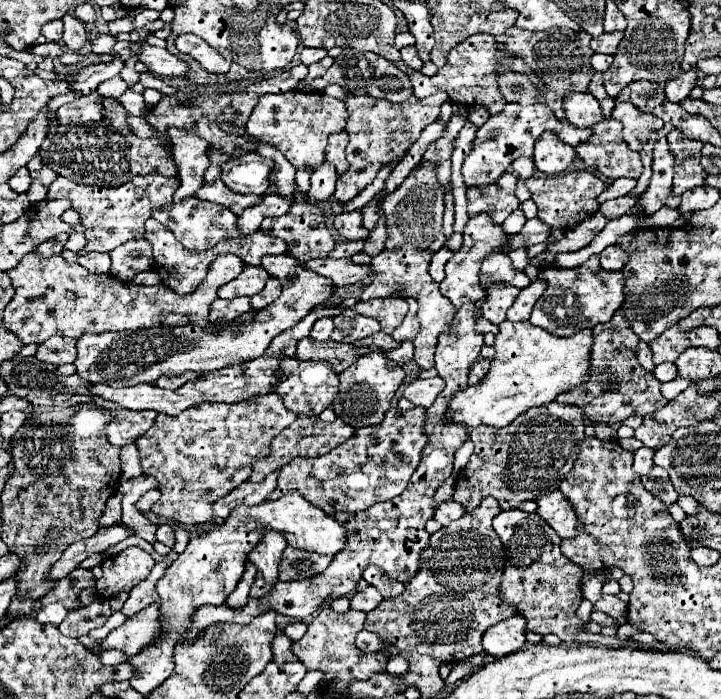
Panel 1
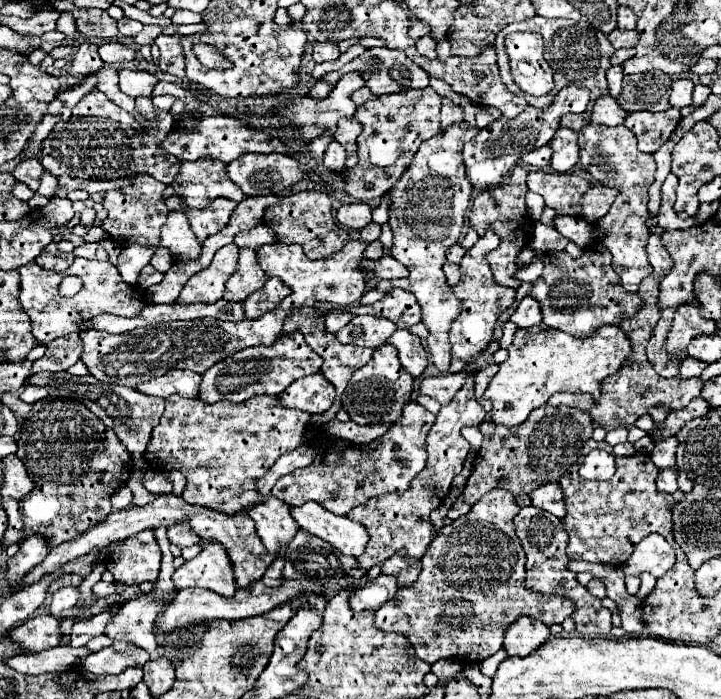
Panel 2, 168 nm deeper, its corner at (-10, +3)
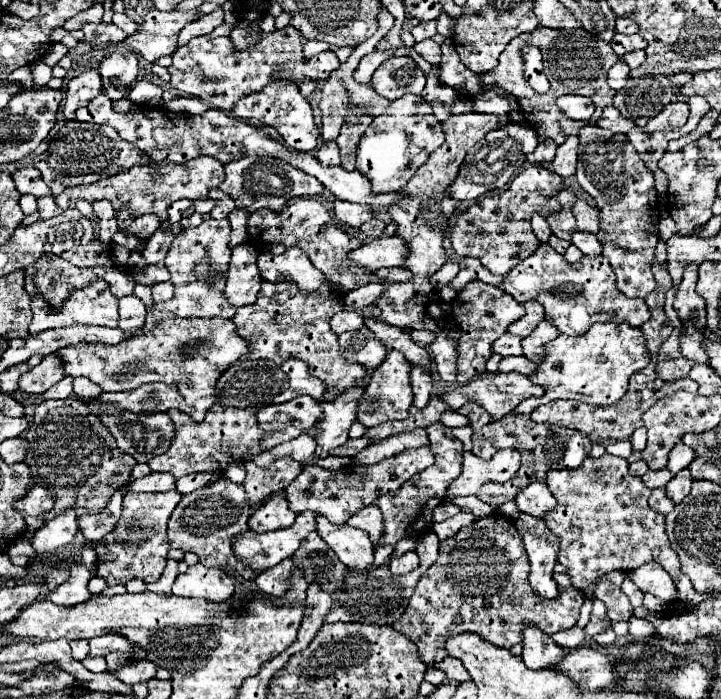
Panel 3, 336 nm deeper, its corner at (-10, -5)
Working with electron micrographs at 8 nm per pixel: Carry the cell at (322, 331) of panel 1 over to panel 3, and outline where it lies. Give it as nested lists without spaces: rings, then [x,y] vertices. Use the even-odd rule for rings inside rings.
[[[341,310],[331,318],[331,330],[335,334],[343,334],[349,330],[359,330],[363,326],[363,318],[359,312],[353,310]]]

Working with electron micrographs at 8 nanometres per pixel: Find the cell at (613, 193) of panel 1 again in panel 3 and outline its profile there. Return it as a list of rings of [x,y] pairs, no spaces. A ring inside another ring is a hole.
[[[579,198],[571,210],[577,218],[577,228],[581,232],[591,232],[591,234],[599,232],[599,210],[595,206],[589,206],[583,198]]]

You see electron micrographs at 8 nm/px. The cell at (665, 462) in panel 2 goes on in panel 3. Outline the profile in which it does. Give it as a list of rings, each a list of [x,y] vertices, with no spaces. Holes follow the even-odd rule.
[[[679,442],[679,444],[671,450],[671,454],[669,454],[667,470],[669,470],[671,474],[677,474],[679,470],[687,468],[689,462],[693,462],[693,460],[695,460],[695,450],[691,450],[689,446],[685,446],[685,444]]]

